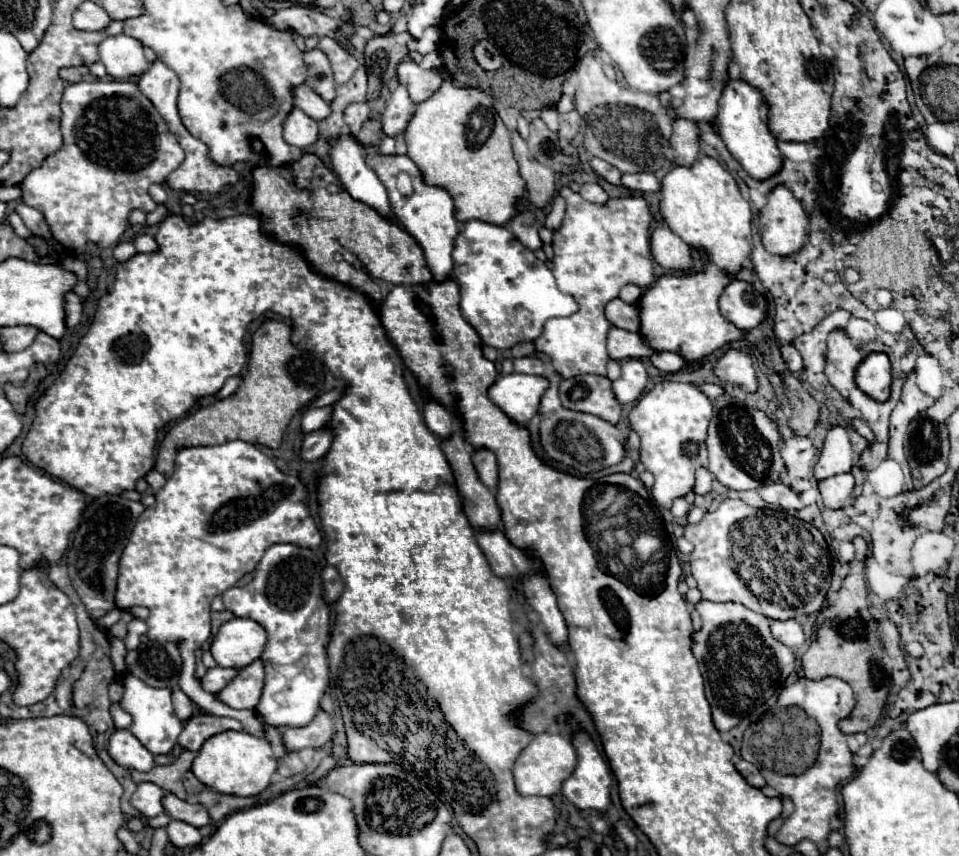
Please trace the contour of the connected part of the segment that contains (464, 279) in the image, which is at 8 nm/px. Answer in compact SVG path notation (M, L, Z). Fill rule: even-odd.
M481 220L467 222L457 238L453 260L453 282L461 292L461 314L485 346L509 350L519 342L531 342L543 334L543 324L549 318L571 316L579 310L577 302L557 288L553 272L505 226Z

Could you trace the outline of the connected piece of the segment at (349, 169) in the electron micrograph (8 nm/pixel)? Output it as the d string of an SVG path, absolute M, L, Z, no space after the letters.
M353 138L335 140L331 144L331 160L335 174L339 176L343 188L353 200L363 202L369 208L377 210L383 218L393 220L387 190L375 170L367 166L365 152Z

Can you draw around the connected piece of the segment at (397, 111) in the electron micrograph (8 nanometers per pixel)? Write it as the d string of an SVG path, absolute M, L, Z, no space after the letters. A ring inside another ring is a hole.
M399 84L393 92L391 98L387 100L383 112L381 112L381 132L383 136L399 136L405 134L405 128L409 120L415 114L415 102L411 100L407 86Z

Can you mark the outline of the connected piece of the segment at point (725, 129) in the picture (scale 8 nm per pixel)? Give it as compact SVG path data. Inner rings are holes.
M727 80L727 86L719 100L719 116L715 126L727 150L733 154L733 158L739 160L739 164L751 178L767 180L781 170L783 158L779 154L775 136L767 128L767 104L757 88L749 86L743 80Z

